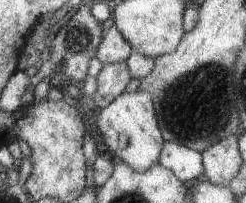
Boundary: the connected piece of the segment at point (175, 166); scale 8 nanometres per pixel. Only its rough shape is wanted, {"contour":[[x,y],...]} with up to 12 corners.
{"contour":[[162,143],[158,163],[179,181],[192,183],[202,173],[199,152]]}

